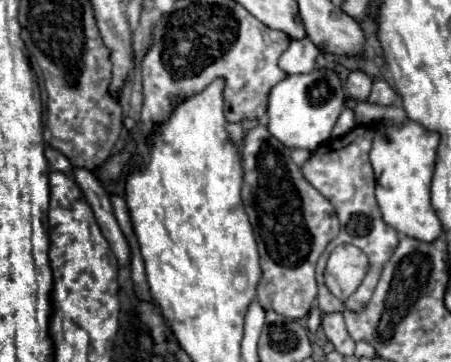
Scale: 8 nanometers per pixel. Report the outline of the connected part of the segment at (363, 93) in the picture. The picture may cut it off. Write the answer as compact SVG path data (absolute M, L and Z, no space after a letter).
M353 70L349 76L347 76L347 82L345 82L345 90L351 98L355 100L367 100L369 92L371 92L371 78L361 72L361 70Z

